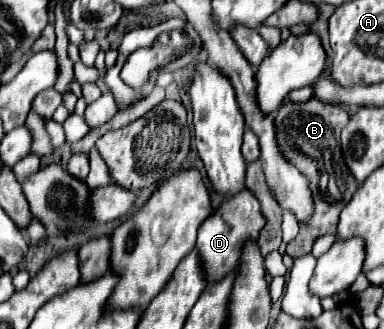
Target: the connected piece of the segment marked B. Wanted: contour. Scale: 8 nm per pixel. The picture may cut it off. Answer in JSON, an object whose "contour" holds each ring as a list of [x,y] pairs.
{"contour":[[[315,98],[299,104],[285,100],[283,106],[277,110],[275,130],[277,130],[279,148],[283,150],[283,156],[309,180],[309,188],[313,196],[311,218],[305,224],[301,224],[297,238],[287,244],[287,254],[291,258],[307,254],[317,236],[335,234],[339,214],[345,208],[345,204],[349,204],[349,200],[357,190],[357,182],[351,176],[351,172],[347,168],[345,170],[337,168],[337,164],[341,162],[339,132],[347,122],[349,122],[349,116],[341,106],[323,104]]]}

